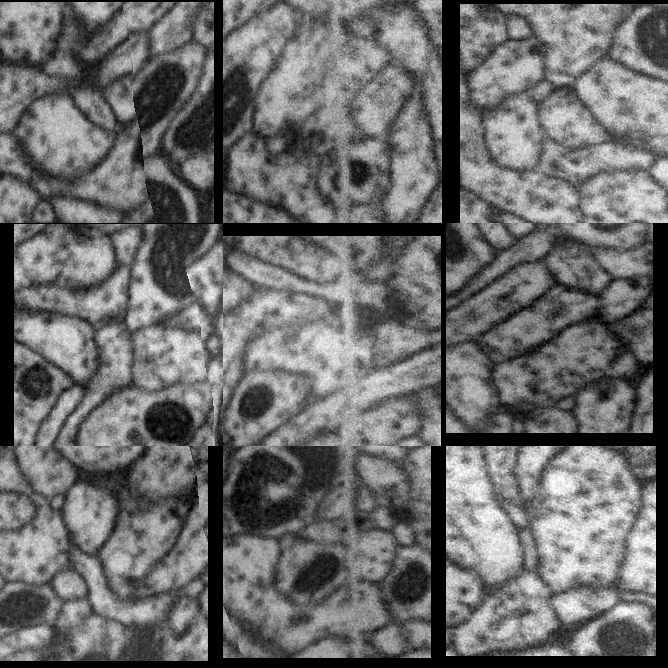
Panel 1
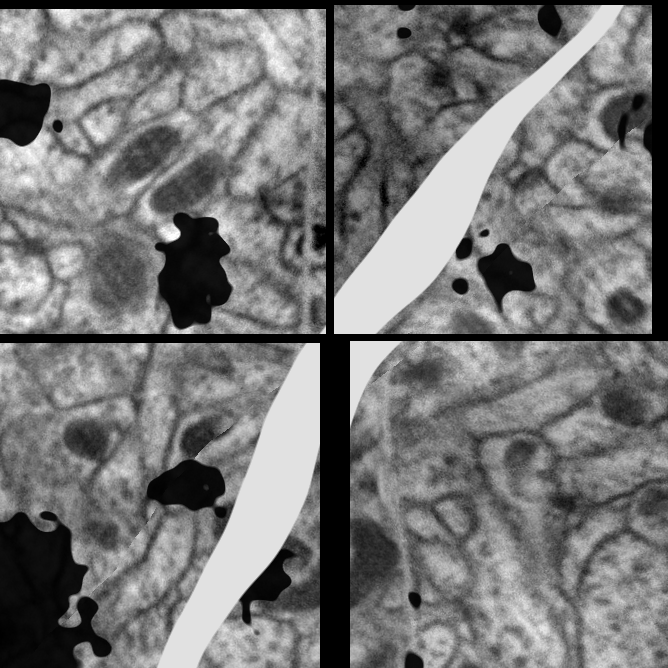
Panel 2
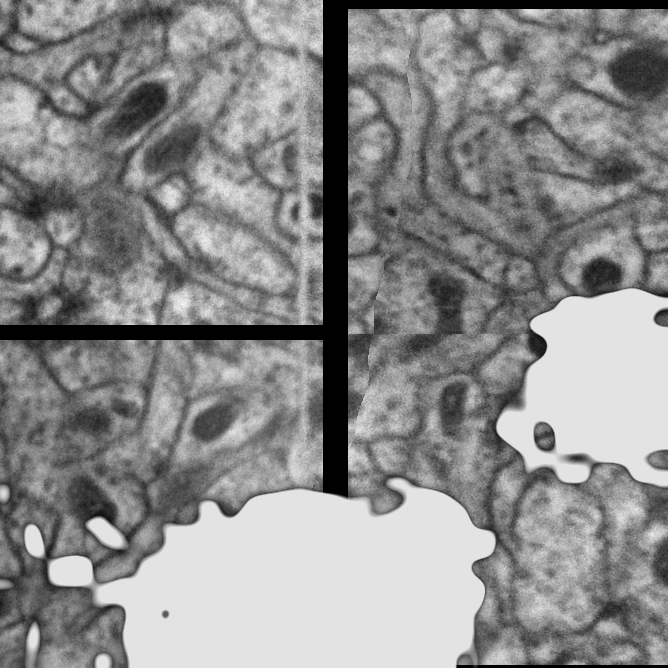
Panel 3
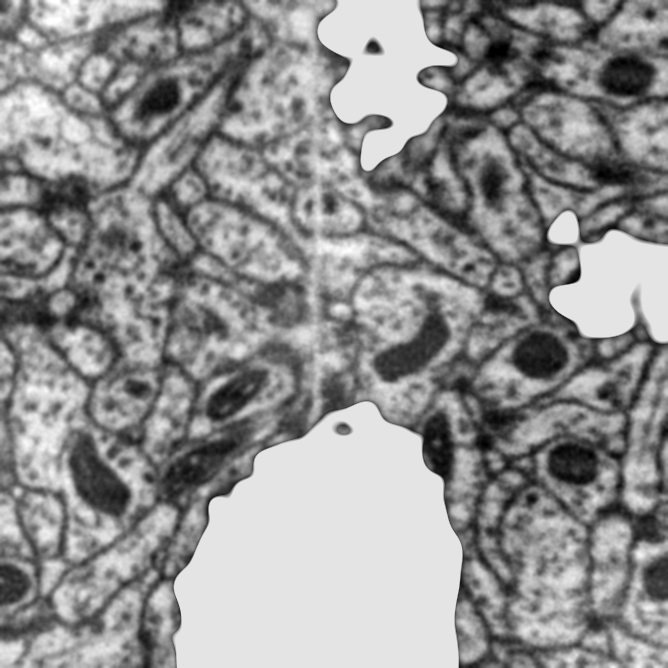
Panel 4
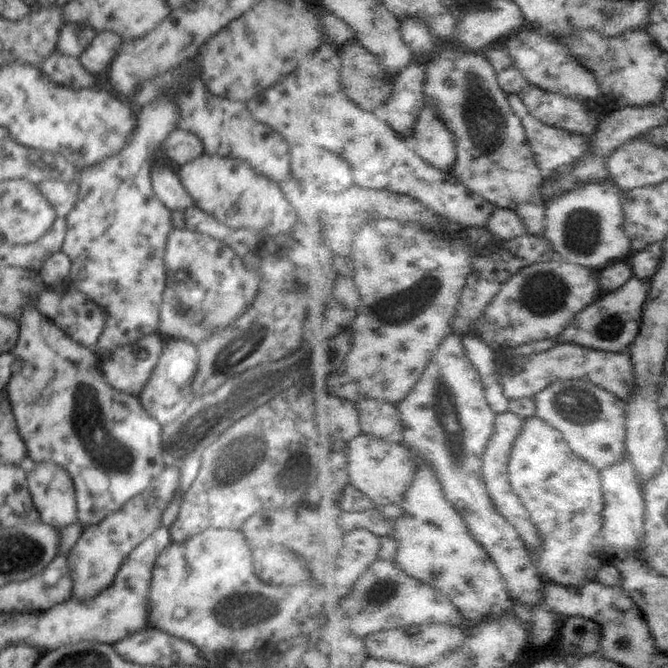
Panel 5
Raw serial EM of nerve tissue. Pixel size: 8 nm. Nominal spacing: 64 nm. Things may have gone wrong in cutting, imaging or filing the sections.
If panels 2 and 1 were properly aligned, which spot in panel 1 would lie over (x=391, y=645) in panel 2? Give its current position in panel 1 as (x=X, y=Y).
(x=332, y=554)

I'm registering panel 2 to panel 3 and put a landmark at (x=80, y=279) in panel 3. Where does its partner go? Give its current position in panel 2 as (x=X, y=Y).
(x=80, y=312)

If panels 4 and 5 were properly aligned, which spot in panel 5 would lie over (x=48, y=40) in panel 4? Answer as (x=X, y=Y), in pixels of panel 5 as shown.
(x=31, y=8)

